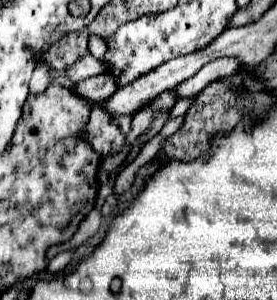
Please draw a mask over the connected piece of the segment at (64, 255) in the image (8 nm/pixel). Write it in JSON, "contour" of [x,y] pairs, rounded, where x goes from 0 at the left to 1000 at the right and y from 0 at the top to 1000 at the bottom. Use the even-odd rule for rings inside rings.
{"contour":[[[271,833],[224,840],[177,870],[177,887],[188,890],[188,910],[199,913],[224,903],[260,870],[260,857]]]}

